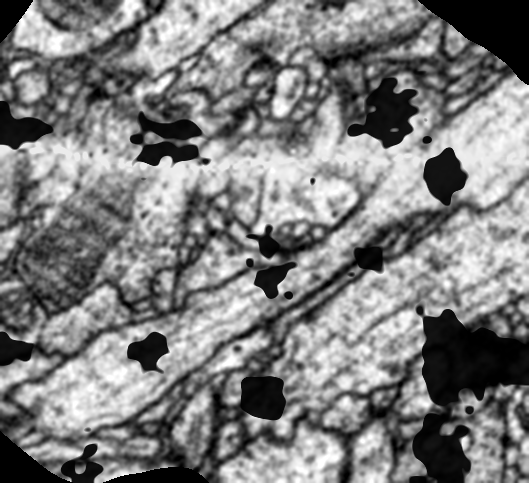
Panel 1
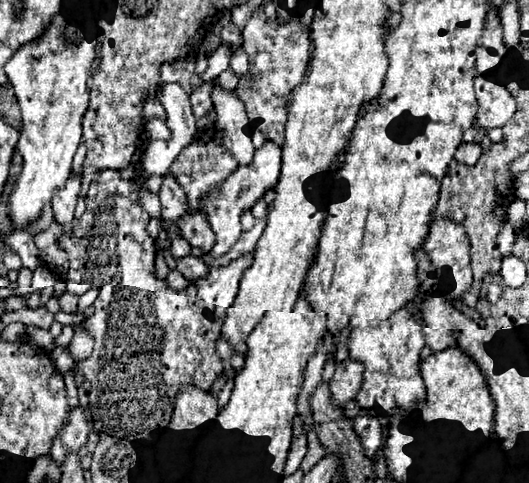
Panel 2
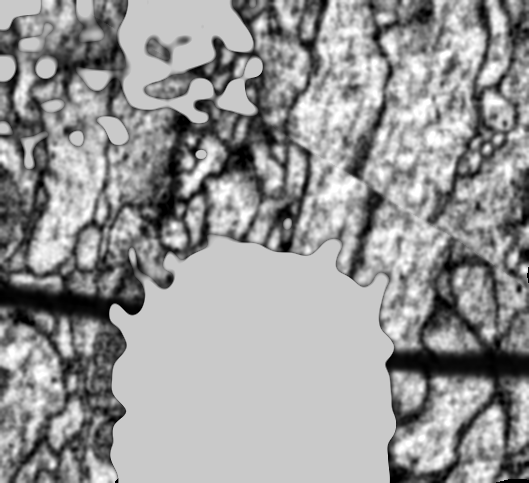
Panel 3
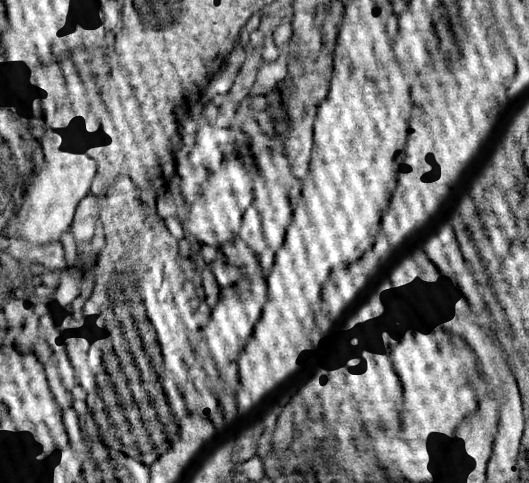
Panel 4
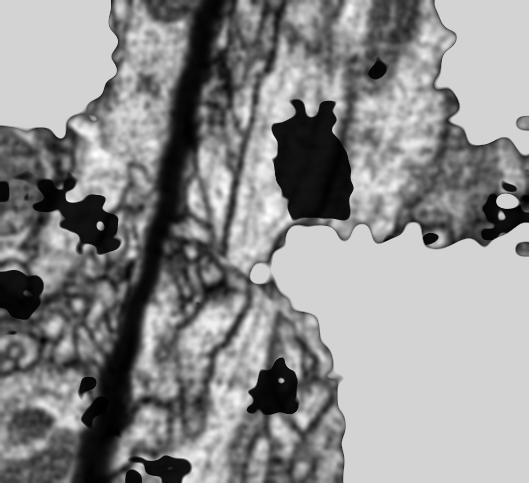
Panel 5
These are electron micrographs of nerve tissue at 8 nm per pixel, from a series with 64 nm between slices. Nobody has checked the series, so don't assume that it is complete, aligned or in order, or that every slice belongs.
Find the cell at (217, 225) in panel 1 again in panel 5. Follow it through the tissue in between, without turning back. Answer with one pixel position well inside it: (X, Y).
(213, 277)

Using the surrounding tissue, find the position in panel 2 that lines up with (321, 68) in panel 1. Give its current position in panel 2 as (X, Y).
(187, 65)

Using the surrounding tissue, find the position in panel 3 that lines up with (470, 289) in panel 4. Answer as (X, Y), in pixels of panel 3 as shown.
(493, 342)

